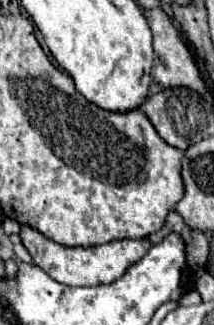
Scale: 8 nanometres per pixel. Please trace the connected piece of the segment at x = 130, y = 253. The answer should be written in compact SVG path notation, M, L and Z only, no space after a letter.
M23 224L21 226L21 240L27 252L33 258L33 264L37 264L41 270L45 270L53 280L67 284L67 286L95 286L95 284L109 284L117 280L119 276L125 274L125 270L141 260L147 250L151 248L147 238L137 238L137 240L113 240L101 246L89 246L89 248L67 248L61 246L47 236L43 236L39 230Z

